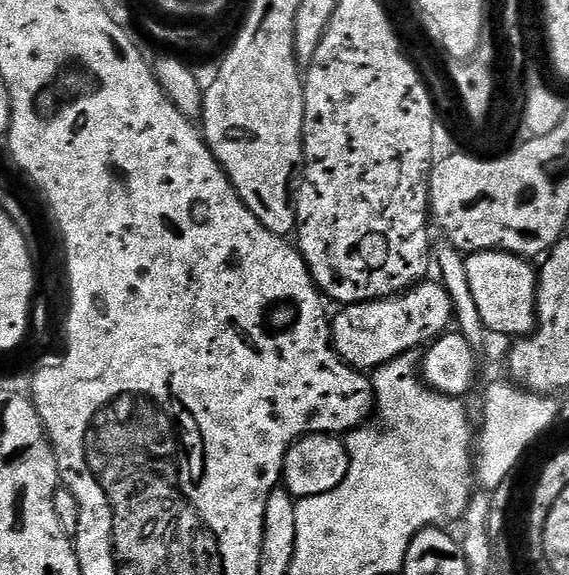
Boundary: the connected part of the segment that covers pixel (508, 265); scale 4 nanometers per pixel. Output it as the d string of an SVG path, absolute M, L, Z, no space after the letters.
M479 250L476 254L467 254L466 260L473 301L477 303L477 312L481 312L481 320L488 331L492 335L530 334L537 321L536 267L528 259L507 254L504 250Z

